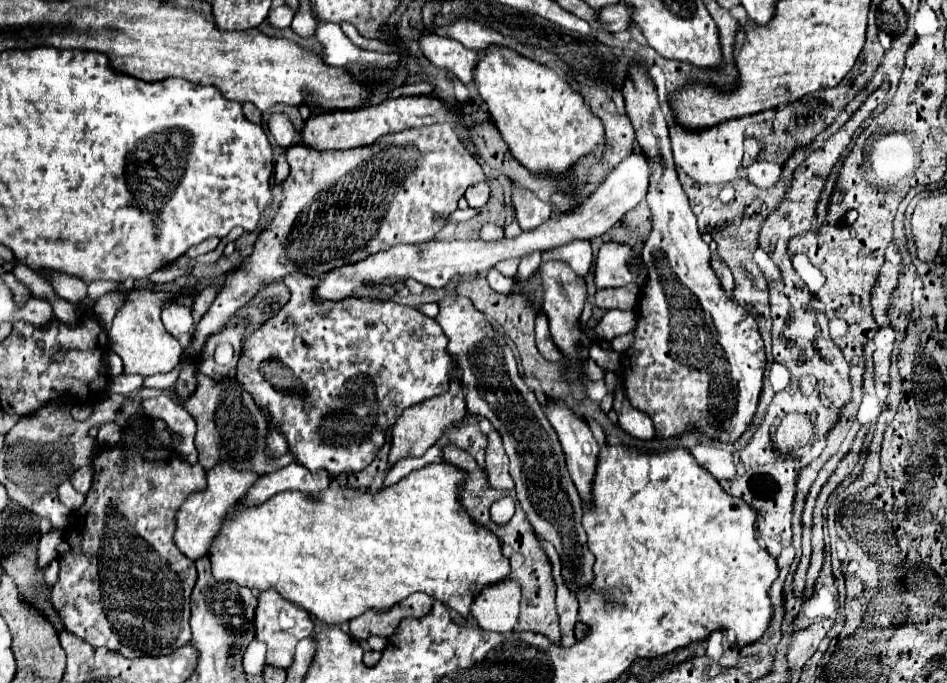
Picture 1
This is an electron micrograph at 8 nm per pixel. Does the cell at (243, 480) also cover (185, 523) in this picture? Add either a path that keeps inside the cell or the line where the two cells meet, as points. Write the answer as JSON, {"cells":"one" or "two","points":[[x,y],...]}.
{"cells":"one","points":[[213,507]]}

